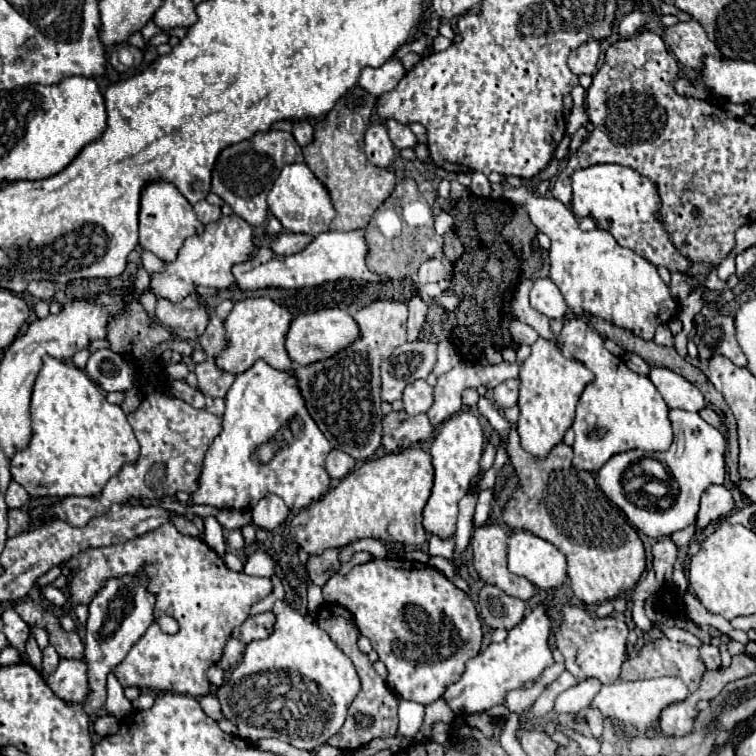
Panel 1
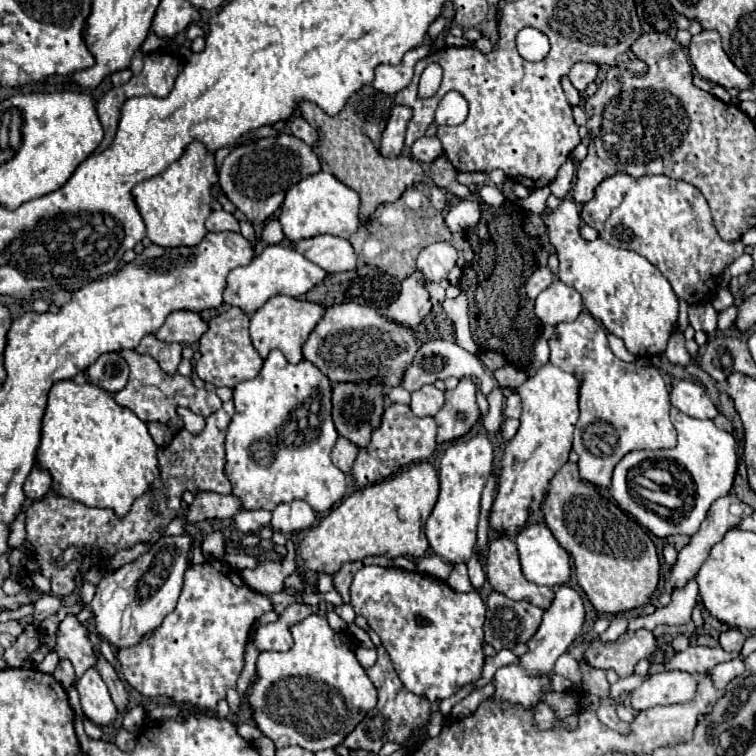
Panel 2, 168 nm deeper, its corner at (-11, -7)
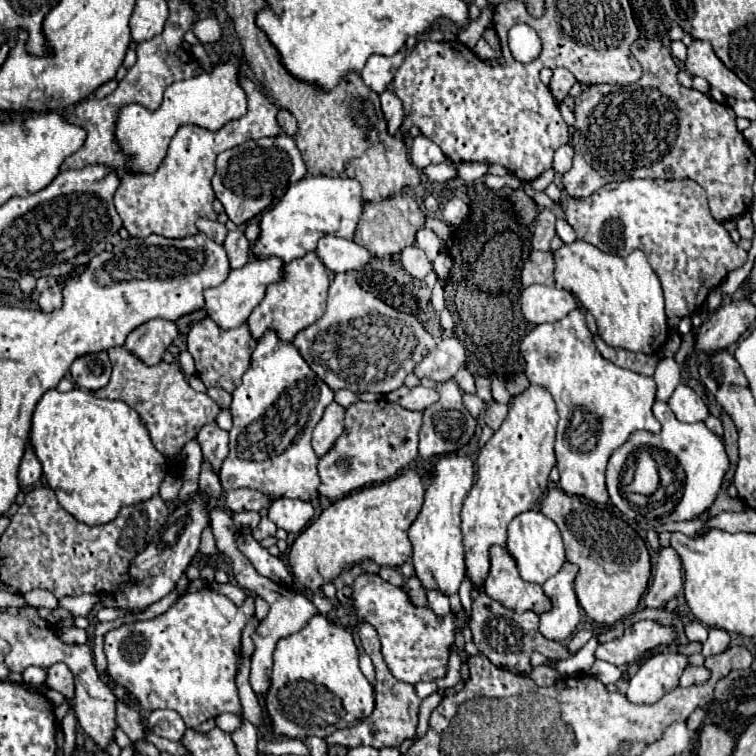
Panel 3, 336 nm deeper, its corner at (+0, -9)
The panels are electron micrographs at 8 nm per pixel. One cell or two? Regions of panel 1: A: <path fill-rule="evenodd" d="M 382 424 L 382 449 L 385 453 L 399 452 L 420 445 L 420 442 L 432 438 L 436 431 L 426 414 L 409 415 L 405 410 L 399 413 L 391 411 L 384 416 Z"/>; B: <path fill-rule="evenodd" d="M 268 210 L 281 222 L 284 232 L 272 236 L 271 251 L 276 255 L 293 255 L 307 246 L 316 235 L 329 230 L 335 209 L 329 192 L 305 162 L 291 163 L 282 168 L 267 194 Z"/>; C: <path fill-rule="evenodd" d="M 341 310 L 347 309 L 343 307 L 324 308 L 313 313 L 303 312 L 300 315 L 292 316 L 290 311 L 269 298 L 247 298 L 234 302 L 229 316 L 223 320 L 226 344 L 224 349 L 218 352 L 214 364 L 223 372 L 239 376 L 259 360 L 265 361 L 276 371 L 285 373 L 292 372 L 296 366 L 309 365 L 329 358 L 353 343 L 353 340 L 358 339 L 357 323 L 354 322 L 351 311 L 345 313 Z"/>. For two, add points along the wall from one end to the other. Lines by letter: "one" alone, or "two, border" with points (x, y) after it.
A: one
B: two, border (285, 231), (302, 232), (312, 237)
C: two, border (294, 316), (288, 324), (285, 333), (284, 347), (288, 358), (295, 366)

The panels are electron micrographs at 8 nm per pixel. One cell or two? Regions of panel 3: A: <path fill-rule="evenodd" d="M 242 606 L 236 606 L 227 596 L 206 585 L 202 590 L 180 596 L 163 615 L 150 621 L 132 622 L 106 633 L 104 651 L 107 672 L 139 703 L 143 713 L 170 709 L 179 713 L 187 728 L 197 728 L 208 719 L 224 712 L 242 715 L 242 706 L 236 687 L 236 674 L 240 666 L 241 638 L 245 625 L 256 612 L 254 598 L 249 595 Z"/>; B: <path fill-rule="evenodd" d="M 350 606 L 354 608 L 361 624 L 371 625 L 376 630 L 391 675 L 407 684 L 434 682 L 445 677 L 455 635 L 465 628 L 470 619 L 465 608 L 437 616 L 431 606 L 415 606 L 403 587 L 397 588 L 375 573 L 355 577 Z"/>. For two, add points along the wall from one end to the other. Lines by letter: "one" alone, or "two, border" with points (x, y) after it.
A: one
B: one

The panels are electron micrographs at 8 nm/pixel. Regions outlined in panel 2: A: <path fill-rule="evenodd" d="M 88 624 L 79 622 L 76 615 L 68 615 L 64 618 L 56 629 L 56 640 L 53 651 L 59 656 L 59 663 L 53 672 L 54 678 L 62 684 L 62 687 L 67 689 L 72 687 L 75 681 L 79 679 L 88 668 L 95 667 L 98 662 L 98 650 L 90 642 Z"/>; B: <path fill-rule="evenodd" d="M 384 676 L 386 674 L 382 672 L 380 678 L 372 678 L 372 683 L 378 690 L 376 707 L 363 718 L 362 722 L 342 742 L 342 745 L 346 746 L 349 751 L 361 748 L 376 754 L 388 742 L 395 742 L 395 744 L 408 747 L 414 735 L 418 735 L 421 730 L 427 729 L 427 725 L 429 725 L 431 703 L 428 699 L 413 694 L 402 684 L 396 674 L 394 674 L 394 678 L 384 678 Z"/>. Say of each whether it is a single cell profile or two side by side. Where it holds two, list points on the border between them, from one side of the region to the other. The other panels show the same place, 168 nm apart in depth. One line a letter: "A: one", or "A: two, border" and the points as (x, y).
A: two, border (59, 661), (67, 659), (72, 664), (77, 678)
B: one

